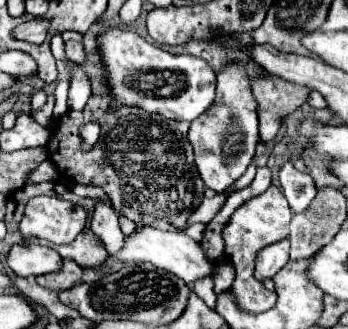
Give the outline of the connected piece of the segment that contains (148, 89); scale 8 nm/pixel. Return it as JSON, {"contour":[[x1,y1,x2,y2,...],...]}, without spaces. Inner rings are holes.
{"contour":[[106,27,106,31,98,35,98,53,108,75,108,91,114,97,110,111,130,105,166,119,194,121,214,101,216,73,206,61,194,55,172,55,142,39,132,27]]}

